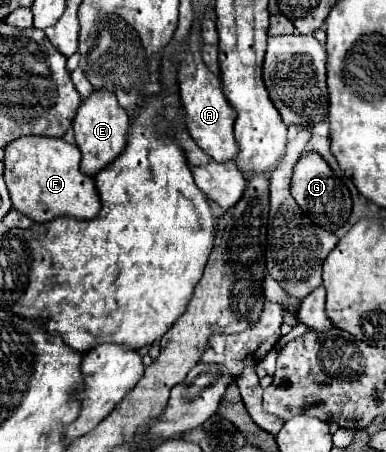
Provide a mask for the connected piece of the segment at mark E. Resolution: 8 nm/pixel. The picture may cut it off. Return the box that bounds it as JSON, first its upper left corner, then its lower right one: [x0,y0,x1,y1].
[73,90,129,176]

